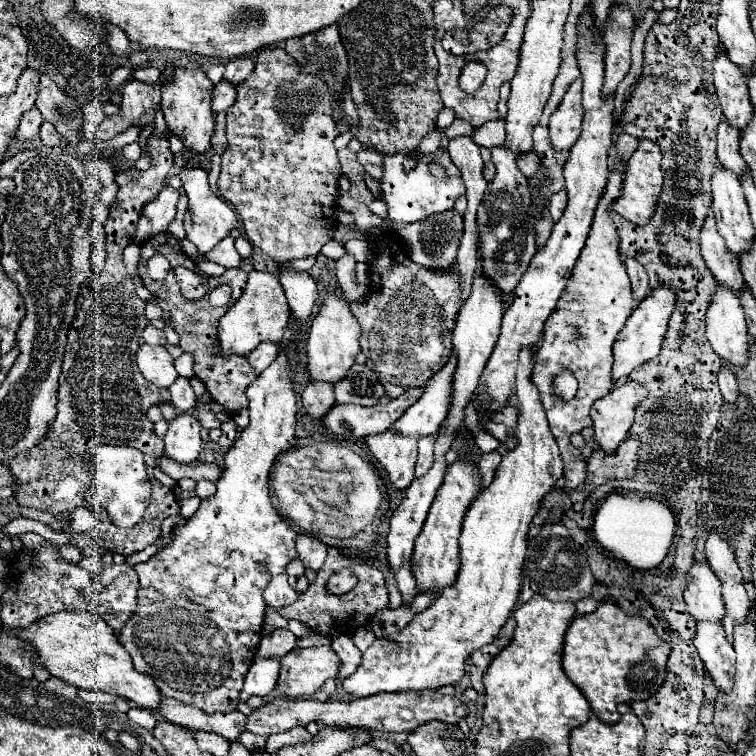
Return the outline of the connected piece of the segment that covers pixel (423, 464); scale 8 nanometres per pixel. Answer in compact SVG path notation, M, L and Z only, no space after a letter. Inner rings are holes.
M424 436L418 440L418 462L416 462L416 478L424 476L428 468L432 468L434 460L434 442L436 436Z

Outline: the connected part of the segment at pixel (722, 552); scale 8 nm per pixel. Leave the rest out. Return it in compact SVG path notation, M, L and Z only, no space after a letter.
M720 532L708 534L706 560L722 582L722 598L726 606L726 616L722 620L722 626L726 630L726 636L732 638L734 626L744 622L748 610L752 608L752 602L746 592L746 582L736 564L732 546L728 544L728 540L724 540L724 536L720 536Z

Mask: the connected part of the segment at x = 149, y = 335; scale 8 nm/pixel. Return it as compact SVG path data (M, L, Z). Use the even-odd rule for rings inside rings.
M148 324L148 326L144 328L142 338L144 338L148 344L154 344L154 346L156 346L156 344L160 344L160 346L166 344L166 336L164 336L164 332L158 330L158 328L154 328L152 324Z

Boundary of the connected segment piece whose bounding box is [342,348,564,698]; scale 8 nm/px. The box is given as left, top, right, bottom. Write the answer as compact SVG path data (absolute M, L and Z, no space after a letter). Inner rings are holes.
M524 348L518 360L516 446L504 452L492 484L474 498L464 514L456 582L452 588L444 588L434 604L416 614L404 630L394 636L378 638L362 654L358 670L342 684L344 692L352 698L364 698L378 692L440 688L458 682L464 676L466 658L484 644L490 644L510 618L520 592L530 522L542 496L548 494L564 474L564 464L546 414L540 412L538 388L532 384L534 356L534 348Z

